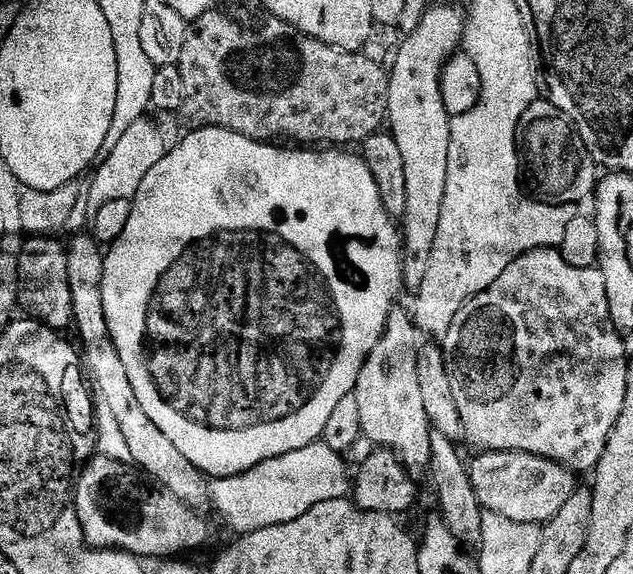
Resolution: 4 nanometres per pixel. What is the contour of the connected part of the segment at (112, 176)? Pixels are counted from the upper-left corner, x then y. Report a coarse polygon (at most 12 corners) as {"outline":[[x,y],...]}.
{"outline":[[131,124],[96,167],[83,210],[131,200],[167,153],[162,132]]}

